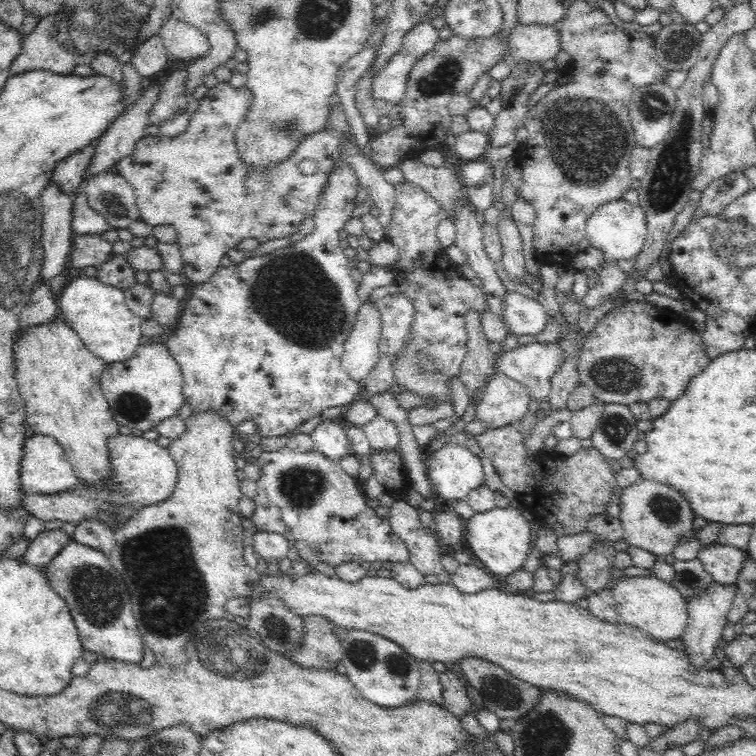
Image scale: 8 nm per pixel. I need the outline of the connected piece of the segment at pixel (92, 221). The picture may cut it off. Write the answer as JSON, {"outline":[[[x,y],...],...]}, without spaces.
{"outline":[[[81,190],[72,196],[71,228],[75,235],[98,234],[111,227],[90,207]]]}

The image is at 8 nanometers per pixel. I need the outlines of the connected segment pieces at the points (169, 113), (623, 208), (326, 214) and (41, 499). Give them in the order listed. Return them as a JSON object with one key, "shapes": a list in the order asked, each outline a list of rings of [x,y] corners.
{"shapes":[[[[178,70],[170,74],[168,80],[164,83],[164,90],[157,98],[155,105],[152,107],[149,114],[149,124],[156,124],[164,122],[166,118],[169,120],[178,112],[184,112],[189,100],[185,96],[185,79],[187,70]]],[[[623,198],[604,202],[592,214],[586,222],[586,238],[589,246],[592,246],[603,253],[604,258],[615,262],[616,260],[626,260],[639,254],[644,246],[646,238],[646,220],[642,207],[632,204]]],[[[342,158],[342,161],[338,161],[335,164],[326,186],[321,192],[316,210],[312,216],[316,226],[310,235],[300,238],[292,244],[290,249],[277,249],[262,256],[244,258],[240,263],[232,262],[227,267],[219,266],[206,282],[196,283],[193,288],[190,288],[190,296],[182,303],[178,322],[176,322],[174,330],[170,332],[166,346],[180,367],[182,373],[182,396],[184,397],[184,402],[192,407],[193,414],[216,411],[219,418],[226,419],[226,423],[237,431],[245,420],[252,420],[258,428],[256,435],[259,435],[261,440],[264,440],[292,433],[311,419],[320,418],[324,410],[328,410],[332,406],[346,408],[361,398],[364,391],[362,383],[352,380],[346,374],[341,363],[344,352],[343,346],[348,335],[352,332],[361,306],[360,301],[358,301],[357,284],[352,281],[351,254],[338,245],[340,244],[338,233],[344,229],[347,220],[350,219],[350,213],[355,208],[354,194],[356,194],[356,190],[360,186],[358,177]]],[[[117,436],[108,438],[107,450],[109,465],[112,473],[108,483],[102,485],[88,485],[86,481],[81,481],[79,486],[71,490],[57,494],[39,494],[28,492],[24,494],[23,506],[28,509],[30,516],[36,517],[44,522],[47,520],[60,520],[60,522],[69,522],[76,526],[82,521],[98,521],[110,527],[112,532],[122,528],[140,509],[164,502],[166,498],[174,491],[178,470],[175,461],[170,457],[166,448],[160,448],[156,442],[146,440],[138,436]]]]}

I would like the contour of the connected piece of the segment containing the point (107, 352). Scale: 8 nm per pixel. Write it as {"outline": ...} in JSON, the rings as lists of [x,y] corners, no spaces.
{"outline":[[[76,277],[71,279],[63,288],[62,294],[57,300],[57,305],[60,317],[72,327],[72,330],[76,331],[76,334],[80,335],[87,349],[91,350],[92,354],[95,354],[106,363],[124,362],[132,358],[132,355],[140,346],[143,319],[138,318],[128,308],[123,289],[104,284],[95,277]]]}

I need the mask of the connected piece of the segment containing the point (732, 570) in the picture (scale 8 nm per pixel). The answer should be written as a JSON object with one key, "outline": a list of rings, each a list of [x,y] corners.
{"outline":[[[718,542],[706,545],[698,552],[696,559],[703,565],[714,582],[728,584],[736,582],[745,562],[745,552],[735,546],[722,545]]]}

